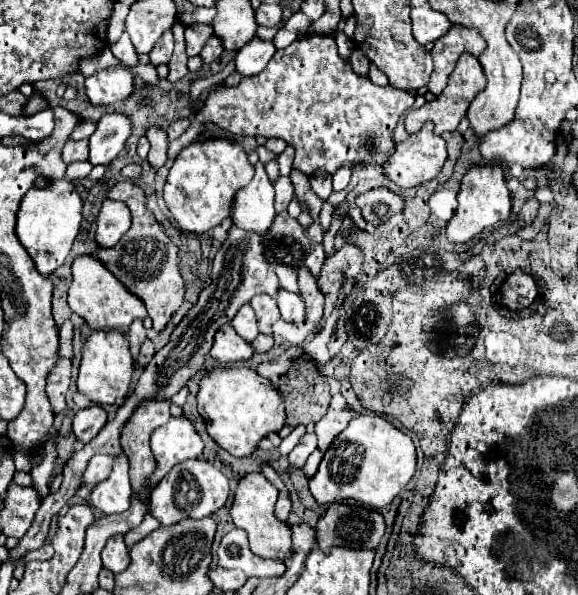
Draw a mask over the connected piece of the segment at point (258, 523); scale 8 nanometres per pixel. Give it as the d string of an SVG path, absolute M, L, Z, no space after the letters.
M248 473L240 479L238 489L234 493L234 501L230 507L232 523L248 533L250 549L262 557L280 557L284 559L290 553L290 527L274 517L274 509L278 499L278 489L262 475L262 473Z

